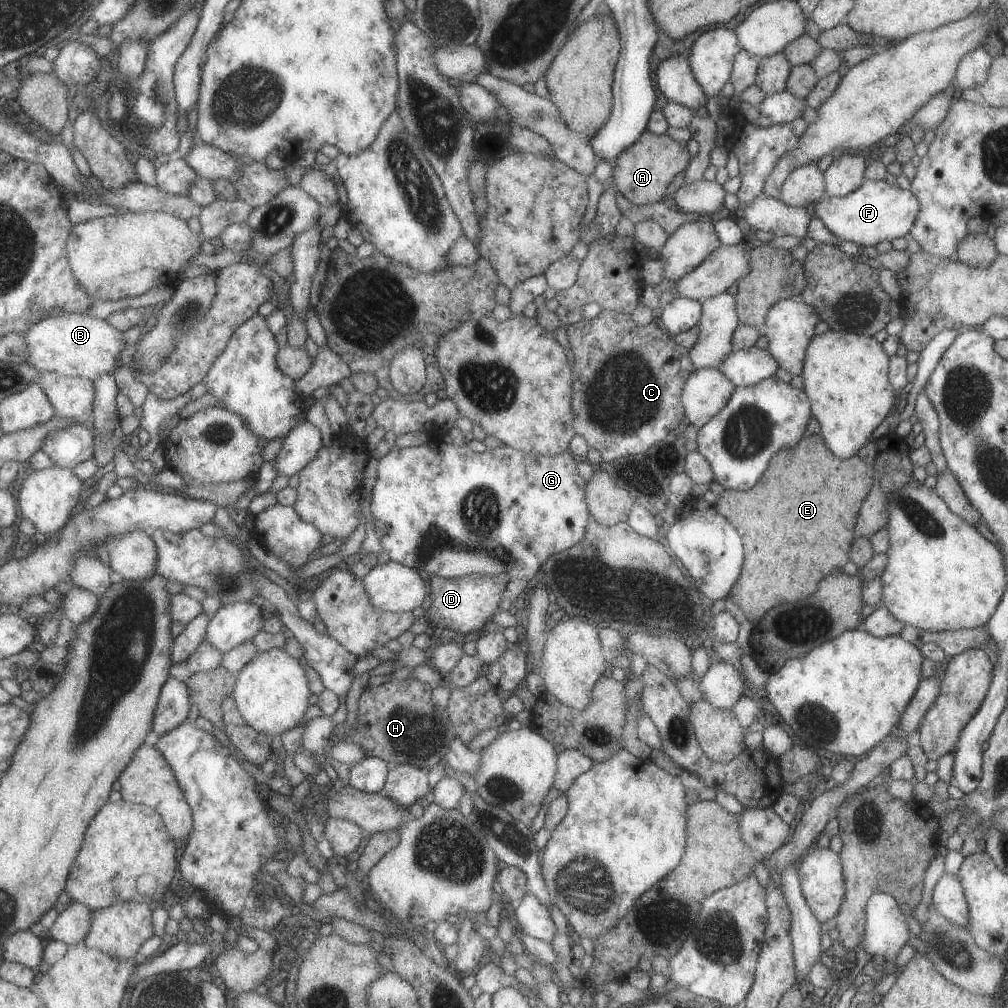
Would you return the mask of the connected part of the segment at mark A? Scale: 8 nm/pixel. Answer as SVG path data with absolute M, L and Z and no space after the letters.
M645 129L637 143L626 149L612 164L613 186L634 205L661 202L666 194L667 184L688 167L690 160L691 156L685 143L674 141L667 135L651 134Z

